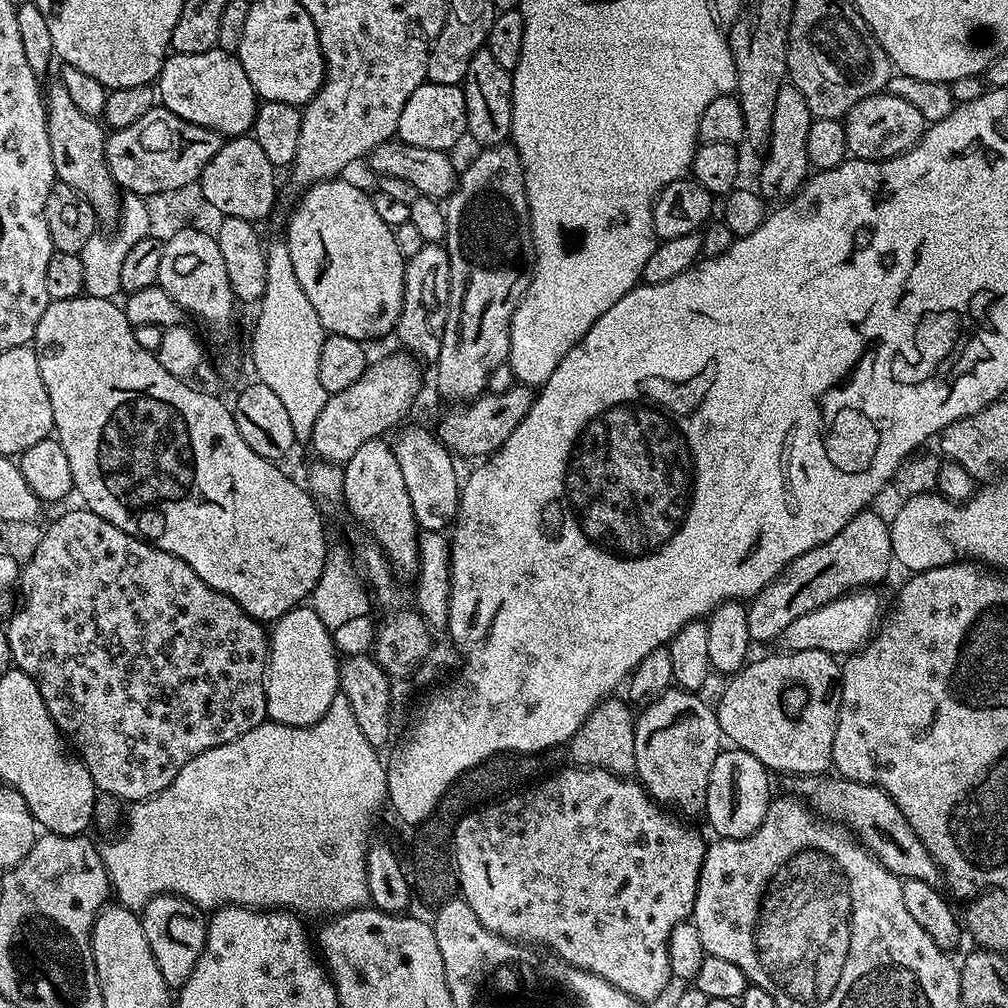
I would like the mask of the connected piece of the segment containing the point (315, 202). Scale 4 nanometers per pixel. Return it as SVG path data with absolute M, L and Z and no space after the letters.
M344 179L323 180L303 189L304 197L288 220L286 243L294 261L294 274L298 274L298 282L306 290L306 298L310 298L325 333L369 342L387 332L389 335L396 327L404 301L406 257L394 242L392 228L375 212L371 195Z

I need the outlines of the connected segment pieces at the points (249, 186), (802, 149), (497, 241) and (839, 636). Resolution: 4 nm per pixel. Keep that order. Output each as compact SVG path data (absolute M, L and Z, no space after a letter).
M245 134L225 139L218 154L214 154L214 158L210 158L210 162L202 170L198 183L205 200L220 211L224 218L232 216L231 219L236 222L240 219L260 222L271 214L272 207L276 204L276 172L270 158L266 158L262 151L262 146L258 146L258 142L252 139L251 135Z
M785 82L778 90L778 99L774 102L774 118L770 122L772 133L766 149L768 157L760 168L758 191L765 201L783 202L795 196L808 179L810 165L806 154L806 137L810 134L813 119L810 106L806 106L806 98L802 98L802 90L798 90L791 82Z
M511 142L495 144L492 148L481 147L480 153L468 164L468 169L461 171L455 192L447 197L444 217L446 218L446 236L442 243L448 250L450 258L450 294L448 295L448 313L446 314L446 326L442 334L442 346L438 358L434 361L436 368L436 388L448 399L448 402L467 402L475 400L487 389L491 371L500 363L507 361L508 347L510 346L510 322L518 302L524 297L524 291L530 286L532 277L532 265L534 253L532 250L532 231L530 230L530 210L526 202L526 186L524 185L524 171L520 165L520 155L516 153L516 147Z
M853 590L818 610L810 610L810 614L802 614L802 618L794 618L794 622L790 622L790 626L786 626L779 636L778 644L789 652L822 650L851 654L860 651L872 639L881 619L880 596L876 590Z

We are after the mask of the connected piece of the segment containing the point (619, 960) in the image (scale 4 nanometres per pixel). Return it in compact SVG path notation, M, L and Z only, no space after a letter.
M567 767L561 772L554 773L549 780L534 785L533 788L525 787L507 798L501 798L487 806L469 810L460 817L454 833L454 855L458 873L458 888L462 893L462 899L470 906L470 910L474 910L478 922L482 922L482 926L486 926L486 930L490 930L506 940L523 942L529 946L539 946L551 955L561 956L568 964L587 972L593 972L595 976L602 978L610 986L622 990L627 996L632 996L636 1000L641 1002L656 1000L663 994L668 980L673 979L668 957L670 934L674 930L674 926L685 923L692 915L692 907L696 901L696 887L706 851L706 840L703 840L688 825L691 823L685 822L679 815L673 814L657 804L644 791L643 784L635 779L616 776L601 768Z

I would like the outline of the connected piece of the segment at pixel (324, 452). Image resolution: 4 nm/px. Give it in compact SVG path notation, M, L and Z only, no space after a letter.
M399 351L381 360L373 359L358 382L329 395L326 406L322 406L322 414L318 414L318 422L314 422L310 441L310 447L320 455L317 457L321 461L343 464L354 456L360 446L383 437L392 426L397 427L411 410L420 392L421 365L415 355Z

